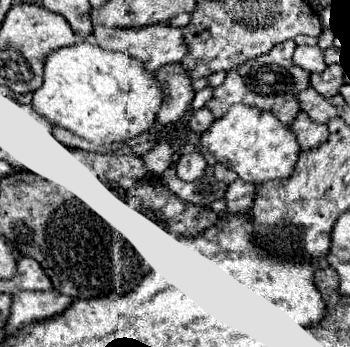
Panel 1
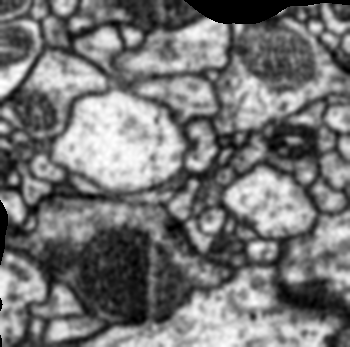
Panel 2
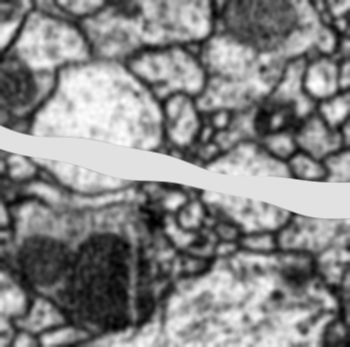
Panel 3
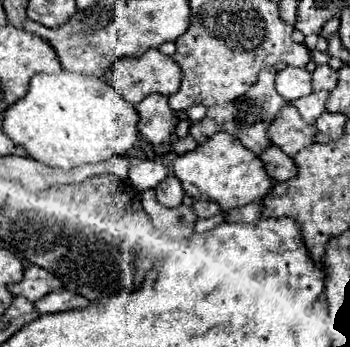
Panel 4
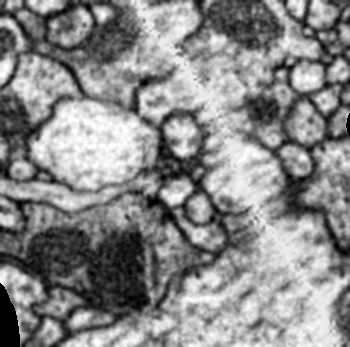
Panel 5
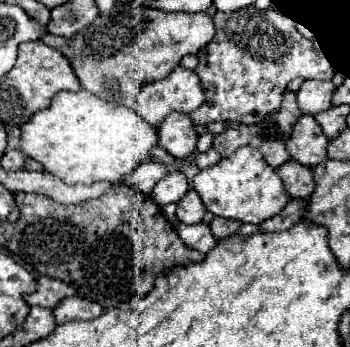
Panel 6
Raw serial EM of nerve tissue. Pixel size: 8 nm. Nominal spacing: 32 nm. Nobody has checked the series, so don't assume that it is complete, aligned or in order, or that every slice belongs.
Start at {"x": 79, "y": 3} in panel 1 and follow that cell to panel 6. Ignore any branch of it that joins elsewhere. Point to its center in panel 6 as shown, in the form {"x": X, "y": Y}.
{"x": 74, "y": 17}

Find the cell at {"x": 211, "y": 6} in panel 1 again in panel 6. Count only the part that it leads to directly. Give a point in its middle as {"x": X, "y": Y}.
{"x": 256, "y": 52}

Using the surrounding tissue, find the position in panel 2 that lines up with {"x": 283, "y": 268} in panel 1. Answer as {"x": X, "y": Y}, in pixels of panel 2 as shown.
{"x": 299, "y": 326}

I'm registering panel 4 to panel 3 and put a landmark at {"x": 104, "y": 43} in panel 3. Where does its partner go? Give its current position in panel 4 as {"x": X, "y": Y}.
{"x": 76, "y": 54}

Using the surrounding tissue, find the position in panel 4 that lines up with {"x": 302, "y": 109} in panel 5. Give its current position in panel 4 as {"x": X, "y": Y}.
{"x": 286, "y": 114}

